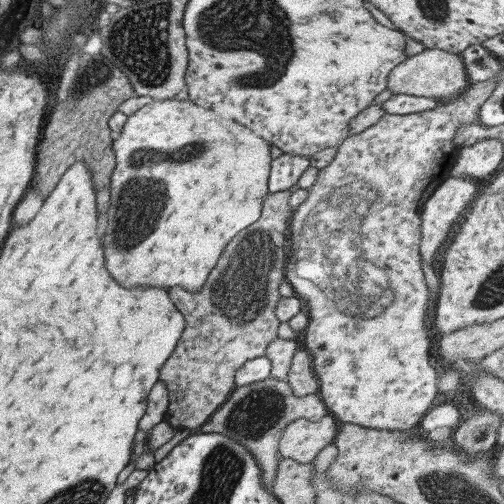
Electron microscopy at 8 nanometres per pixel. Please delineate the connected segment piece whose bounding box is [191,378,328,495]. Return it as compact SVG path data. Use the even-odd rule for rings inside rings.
M268 378L236 387L205 424L191 433L218 433L246 446L262 470L260 478L263 479L263 485L274 495L273 480L276 478L278 462L282 460L279 452L282 432L293 420L308 419L318 422L327 414L328 408L318 393L297 397L286 380Z

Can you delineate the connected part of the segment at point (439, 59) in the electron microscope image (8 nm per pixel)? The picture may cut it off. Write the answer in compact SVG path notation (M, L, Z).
M430 48L395 66L388 75L387 88L392 95L404 94L444 101L462 96L462 91L471 84L461 55L446 52L445 49Z

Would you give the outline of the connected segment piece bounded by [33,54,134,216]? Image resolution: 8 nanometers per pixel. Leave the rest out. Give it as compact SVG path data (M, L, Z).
M84 54L83 60L80 60L80 66L76 73L74 82L70 84L70 92L66 98L54 106L54 109L48 118L46 128L44 128L44 139L39 145L40 150L36 156L36 168L33 180L39 184L37 190L40 194L44 194L45 199L49 195L62 175L79 160L83 159L85 165L89 168L92 175L93 185L96 191L97 209L99 216L102 216L110 208L110 175L113 174L116 159L115 152L112 148L114 135L110 131L108 120L118 111L122 102L134 94L132 85L128 81L128 77L114 64L105 60L90 61L89 55Z

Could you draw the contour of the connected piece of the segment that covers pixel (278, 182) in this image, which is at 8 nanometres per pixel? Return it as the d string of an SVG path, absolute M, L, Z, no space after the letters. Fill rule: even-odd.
M282 153L280 157L271 160L269 174L269 192L288 191L297 184L301 174L310 167L308 157Z

